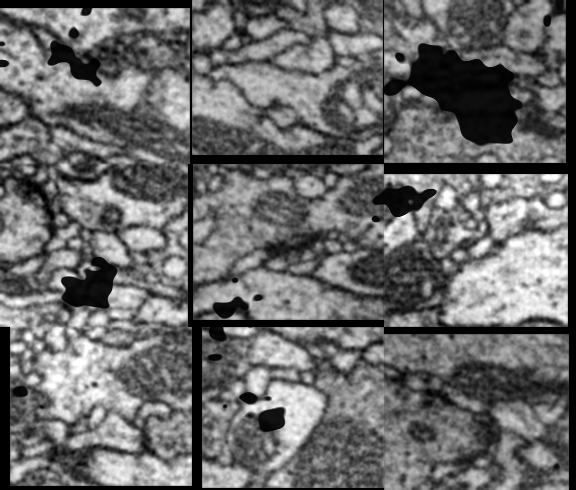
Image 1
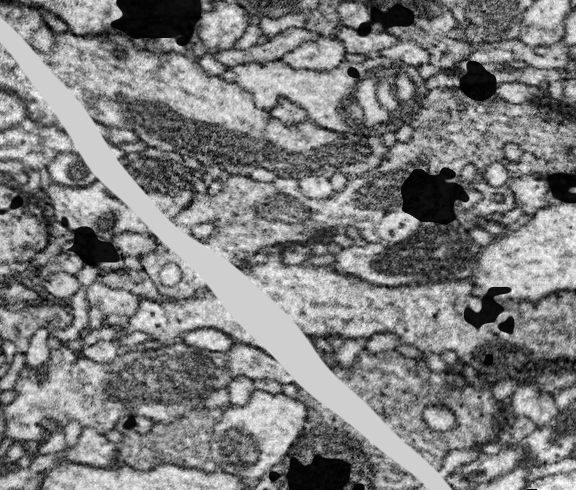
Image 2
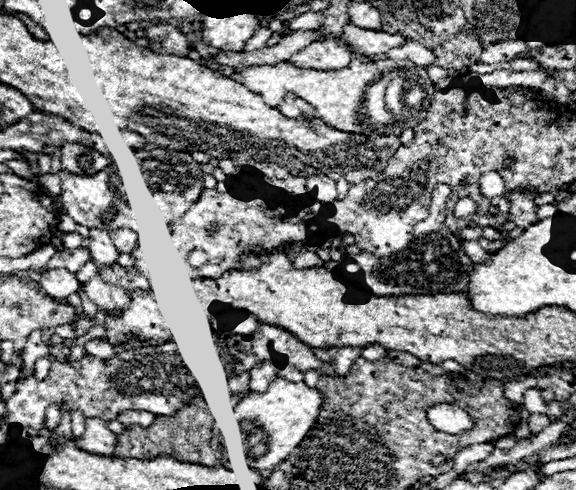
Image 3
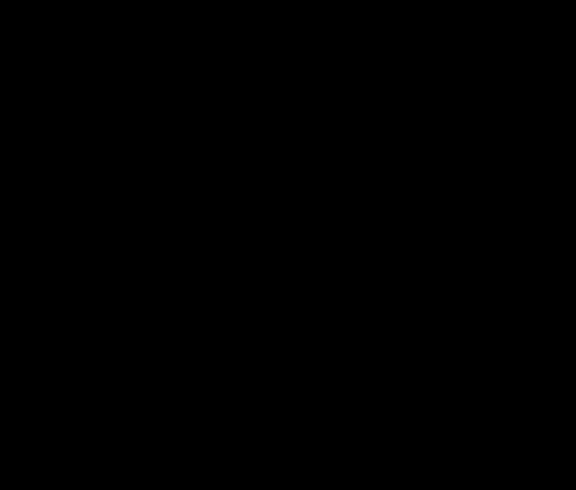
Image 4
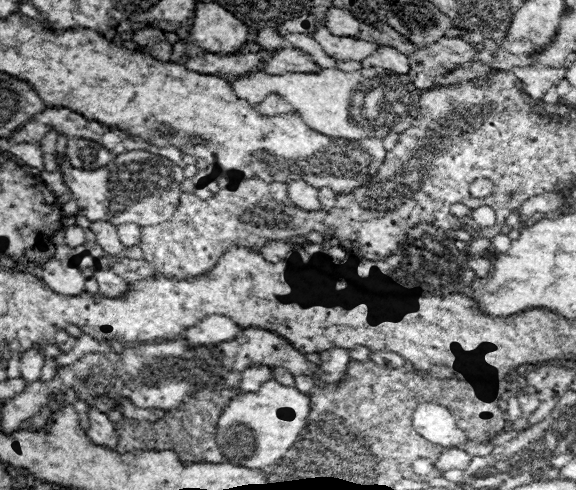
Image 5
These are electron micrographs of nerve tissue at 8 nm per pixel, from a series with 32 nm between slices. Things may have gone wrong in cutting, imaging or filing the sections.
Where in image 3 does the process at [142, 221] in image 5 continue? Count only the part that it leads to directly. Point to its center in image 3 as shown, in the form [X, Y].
[159, 186]

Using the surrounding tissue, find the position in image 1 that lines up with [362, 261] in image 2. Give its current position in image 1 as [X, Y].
[348, 267]

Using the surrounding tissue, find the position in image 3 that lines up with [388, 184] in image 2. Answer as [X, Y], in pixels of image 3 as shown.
[387, 190]

